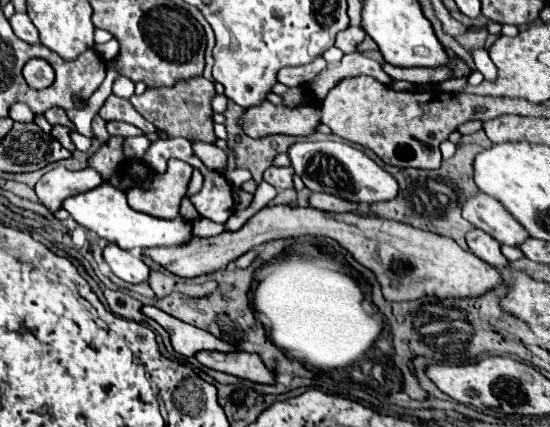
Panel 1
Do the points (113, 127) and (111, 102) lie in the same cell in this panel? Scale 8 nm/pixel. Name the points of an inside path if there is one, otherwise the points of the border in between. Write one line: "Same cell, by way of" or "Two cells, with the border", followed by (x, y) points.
Two cells, with the border (107, 123), (109, 121), (122, 121), (127, 122), (128, 124), (133, 124), (134, 126), (136, 126), (136, 128), (139, 128), (143, 132), (143, 135)

